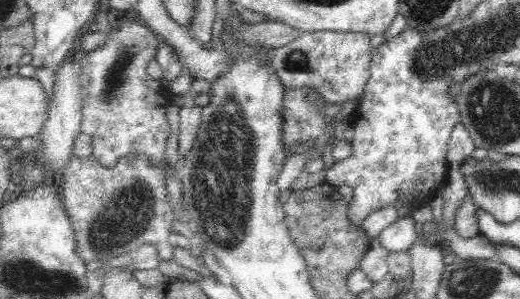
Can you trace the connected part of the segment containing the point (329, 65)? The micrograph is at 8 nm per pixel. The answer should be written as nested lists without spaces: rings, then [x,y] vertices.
[[[307,32],[299,40],[281,46],[273,52],[269,64],[277,78],[287,90],[317,90],[329,106],[343,104],[347,100],[361,98],[365,94],[371,60],[375,50],[371,48],[371,38],[365,34],[339,34],[339,32]]]

